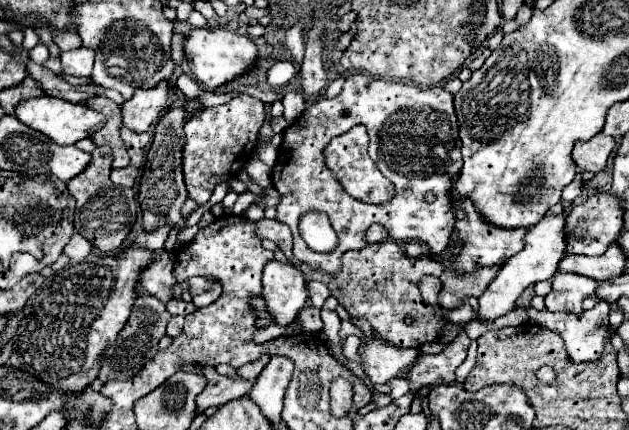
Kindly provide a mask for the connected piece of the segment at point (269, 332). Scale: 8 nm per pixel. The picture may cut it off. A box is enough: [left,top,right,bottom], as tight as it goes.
[255,324,287,344]

